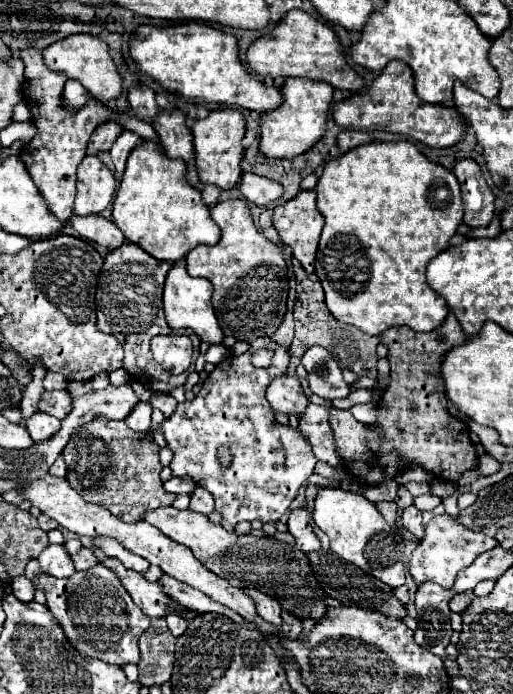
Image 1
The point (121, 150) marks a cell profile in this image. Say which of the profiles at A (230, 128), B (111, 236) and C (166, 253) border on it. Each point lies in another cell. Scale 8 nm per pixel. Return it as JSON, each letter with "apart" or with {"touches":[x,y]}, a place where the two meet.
{"A":"apart","B":"apart","C":{"touches":[129,156]}}

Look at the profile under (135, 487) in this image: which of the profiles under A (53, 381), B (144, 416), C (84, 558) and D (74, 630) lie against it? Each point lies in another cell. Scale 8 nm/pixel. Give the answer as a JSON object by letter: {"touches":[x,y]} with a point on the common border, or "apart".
{"A":"apart","B":{"touches":[133,428]},"C":"apart","D":"apart"}

